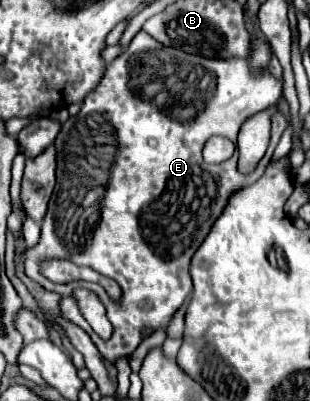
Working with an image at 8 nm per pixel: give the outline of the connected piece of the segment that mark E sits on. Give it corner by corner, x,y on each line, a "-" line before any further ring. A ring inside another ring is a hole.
141,30
131,40
129,48
117,60
109,64
97,92
91,92
85,98
79,114
71,116
61,126
61,132
55,140
57,184
55,184
55,192
51,196
49,210
41,226
39,242
33,248
29,248
25,254
25,274
39,286
43,286
45,290
57,292
61,296
59,300
61,316
69,320
71,324
83,328
107,360
115,362
115,358
119,356
129,356
143,340
141,330
145,326
159,328
171,322
177,308
185,302
187,294
193,290
191,274
189,274
191,256
197,252
197,248
209,234
215,220
223,214
231,194
241,188
247,188
249,184
255,184
263,176
273,156
273,150
289,124
285,114
279,110
279,100
283,96
283,80
275,78
269,70
271,54
273,54
271,46
253,34
249,58
227,58
227,60
219,58
215,62
209,58
179,52
175,48
167,48
-
147,56
151,56
149,58
151,62
147,64
163,64
163,68
133,68
131,70
133,64
141,64
-
167,64
171,64
173,68
167,70
-
169,72
175,72
177,78
201,76
201,90
199,86
197,90
171,90
-
271,106
275,106
275,112
271,114
271,142
269,142
265,156
261,158
261,162
251,174
243,176
237,172
237,158
239,158
237,152
229,160
225,160
225,164
211,166
203,162
201,150
211,136
225,136
231,142
237,142
237,132
241,124
253,114
269,110
-
79,194
85,194
81,202
77,202
-
43,258
75,260
75,264
91,266
93,270
101,272
103,276
113,278
121,286
121,300
106,307
107,316
115,328
111,340
101,340
91,330
91,326
83,318
72,296
75,287
71,288
69,284
53,283
37,272
37,262

